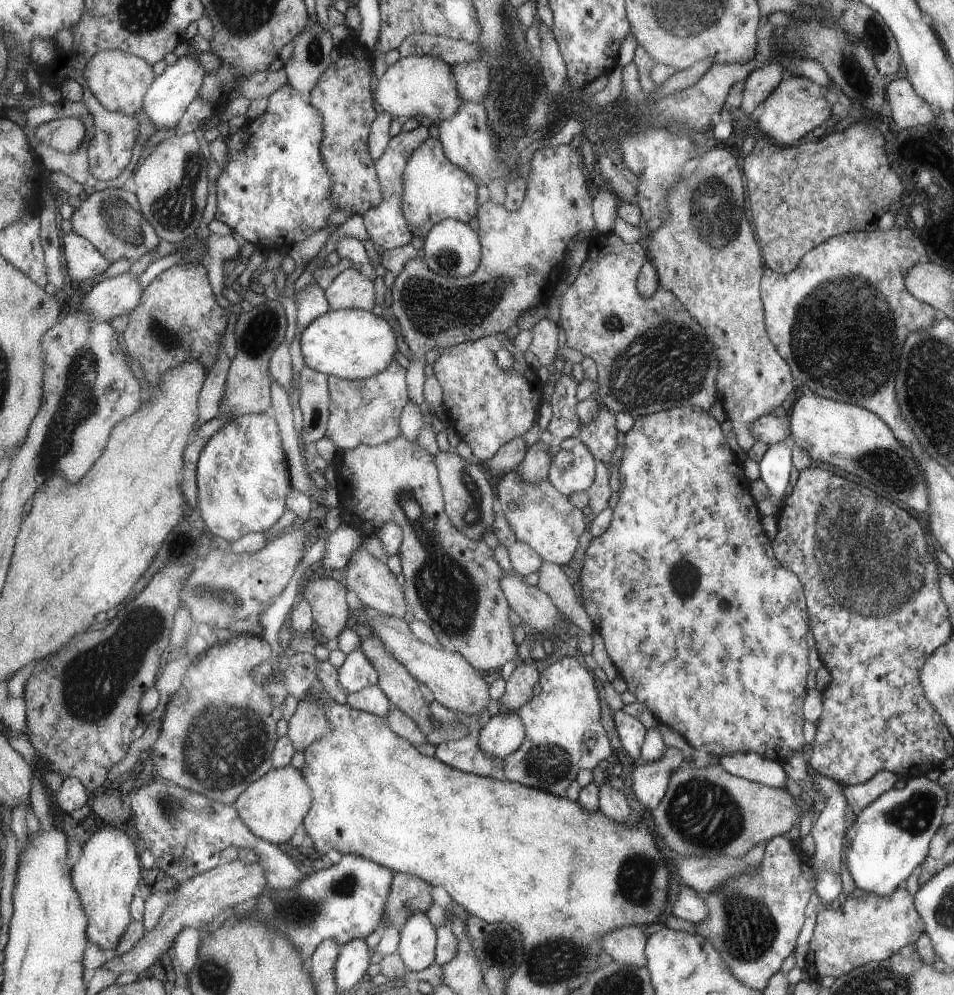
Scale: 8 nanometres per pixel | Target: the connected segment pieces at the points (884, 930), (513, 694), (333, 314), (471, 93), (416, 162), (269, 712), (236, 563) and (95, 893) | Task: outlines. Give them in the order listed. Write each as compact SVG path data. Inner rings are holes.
M898 886L888 895L876 895L855 887L835 910L819 907L805 955L808 978L840 977L868 962L884 961L905 945L915 943L924 932L924 919L916 910L915 899Z
M531 660L515 664L509 679L505 683L504 692L498 700L501 706L509 711L516 711L533 696L533 686L539 680L541 666Z
M331 309L304 330L301 344L305 366L352 381L381 373L393 362L397 352L391 326L383 317L377 318L363 309Z
M481 58L451 65L458 95L463 101L481 104L490 85L488 64Z
M431 136L413 152L402 173L402 181L402 213L405 214L412 228L413 240L418 245L436 222L457 219L467 223L471 217L476 216L476 184L448 159L441 143Z
M241 635L235 641L231 643L219 642L214 645L208 651L197 656L195 662L191 662L191 665L187 668L187 672L183 675L181 687L171 697L171 700L166 705L166 712L163 719L163 725L161 726L159 736L154 743L151 756L152 762L156 766L157 778L160 780L167 780L167 782L174 783L197 793L204 794L207 798L213 799L225 803L226 805L233 805L233 803L249 788L256 780L266 775L273 766L273 753L276 749L276 744L280 739L277 736L277 720L273 716L273 698L261 687L263 683L260 683L260 676L257 674L259 664L267 662L274 666L277 662L272 659L273 648L269 644L268 640L263 637L253 635Z
M296 521L259 552L231 553L211 548L203 563L188 576L182 586L180 604L187 607L195 622L212 626L230 626L231 623L261 616L287 588L295 569L307 550L309 532Z
M105 825L83 845L82 853L72 870L76 889L88 914L88 939L106 951L117 948L132 923L131 902L141 882L141 856L131 835L119 827Z

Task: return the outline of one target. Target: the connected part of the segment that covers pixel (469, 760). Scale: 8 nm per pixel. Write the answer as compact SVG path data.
M435 700L430 704L432 718L435 722L452 724L463 723L469 734L455 741L444 741L435 747L433 757L447 766L464 773L473 773L480 777L488 777L493 768L503 768L497 757L486 755L478 749L479 723L478 715L457 713L445 708Z

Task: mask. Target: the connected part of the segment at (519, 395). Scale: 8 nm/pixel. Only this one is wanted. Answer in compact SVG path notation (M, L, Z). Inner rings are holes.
M506 332L493 333L474 341L463 341L462 343L444 348L441 355L434 361L434 377L442 388L441 404L442 413L455 430L460 440L465 442L471 449L474 460L485 464L500 446L509 442L516 436L523 435L537 418L538 407L542 398L542 387L537 374L529 368L529 364L523 360L523 352L515 350L511 344L513 338ZM506 348L513 357L513 362L506 370L499 369L495 363L495 351Z

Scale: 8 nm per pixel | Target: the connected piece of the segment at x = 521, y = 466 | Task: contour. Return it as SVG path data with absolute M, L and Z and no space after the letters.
M540 440L535 441L526 450L526 453L516 468L516 471L524 481L536 483L546 478L549 465L552 461L548 450L550 450L550 447Z

